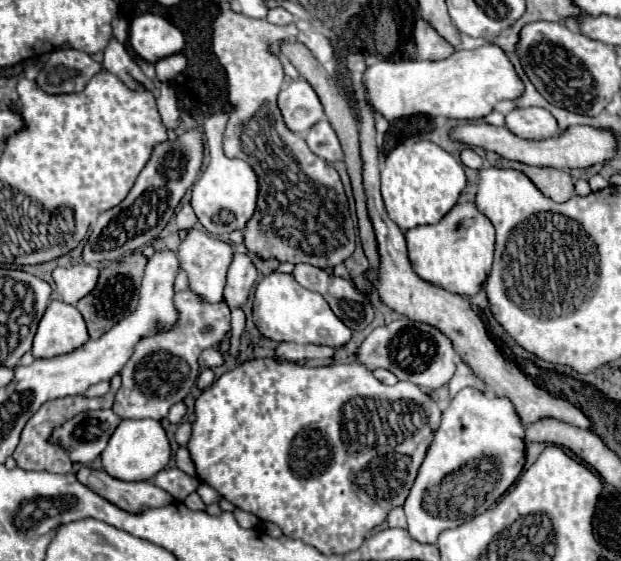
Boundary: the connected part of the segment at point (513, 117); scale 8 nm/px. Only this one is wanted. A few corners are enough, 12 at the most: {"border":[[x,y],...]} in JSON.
{"border":[[541,107],[509,111],[505,125],[529,141],[557,137],[557,121]]}

